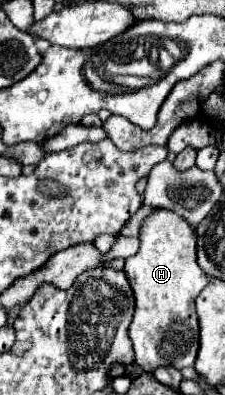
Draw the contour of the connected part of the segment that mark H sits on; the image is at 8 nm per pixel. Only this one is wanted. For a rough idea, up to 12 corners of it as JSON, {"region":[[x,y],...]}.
{"region":[[169,210],[145,218],[125,260],[135,362],[189,368],[195,298],[209,282],[195,230]]}

